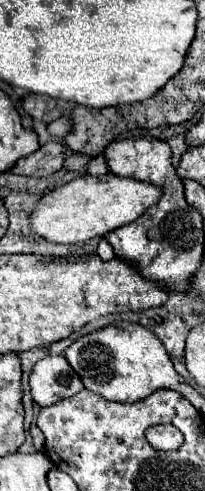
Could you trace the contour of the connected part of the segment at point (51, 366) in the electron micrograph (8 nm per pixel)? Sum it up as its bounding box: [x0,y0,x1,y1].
[29,354,83,406]

